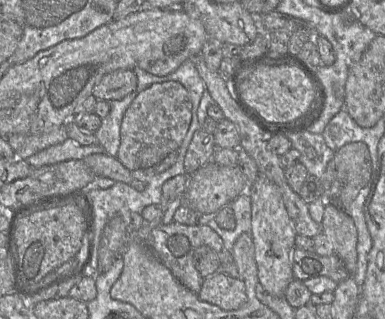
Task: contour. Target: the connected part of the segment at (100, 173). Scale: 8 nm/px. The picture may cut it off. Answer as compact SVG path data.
M93 154L85 157L83 161L96 177L106 177L116 182L127 183L139 191L146 187L144 182L133 178L131 170L116 157L108 154Z

